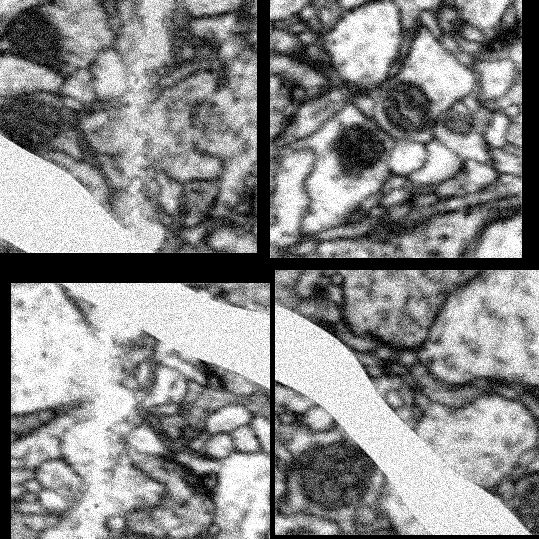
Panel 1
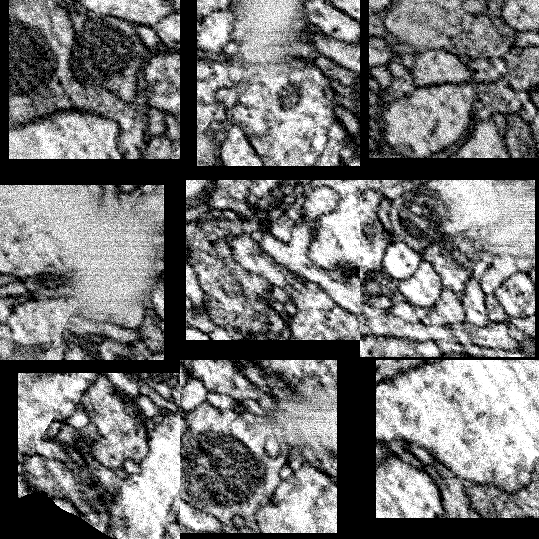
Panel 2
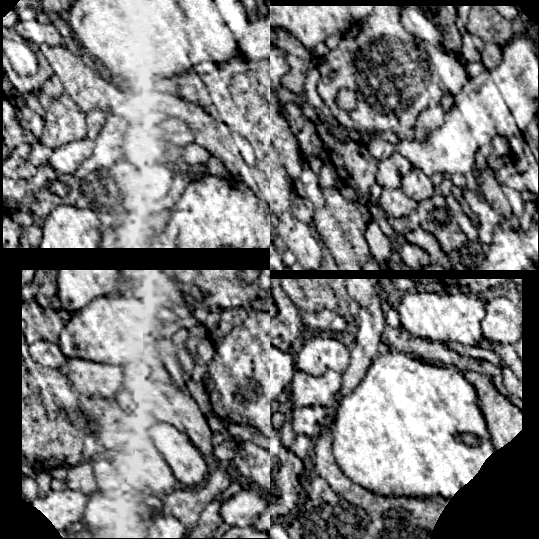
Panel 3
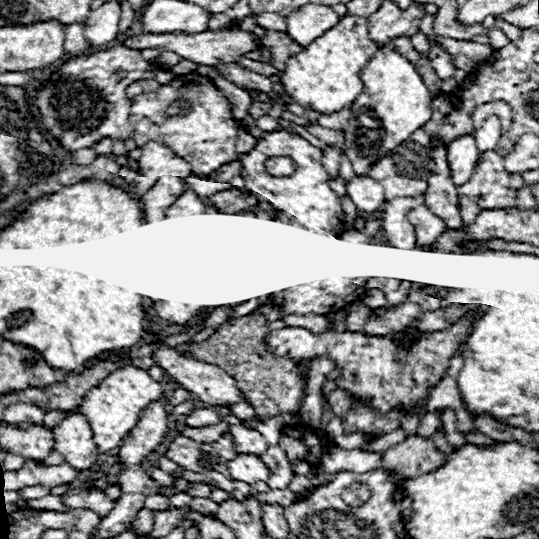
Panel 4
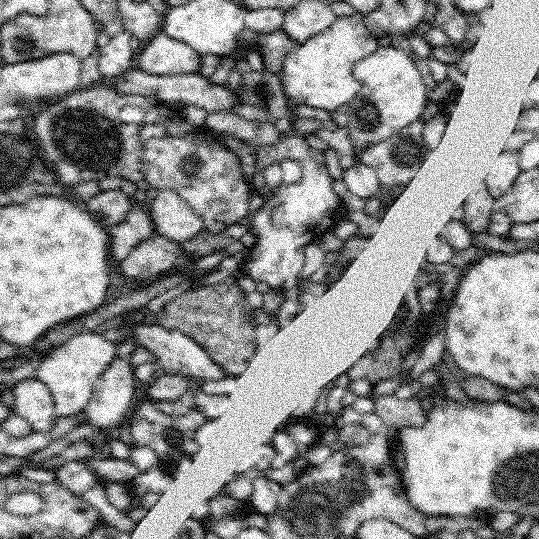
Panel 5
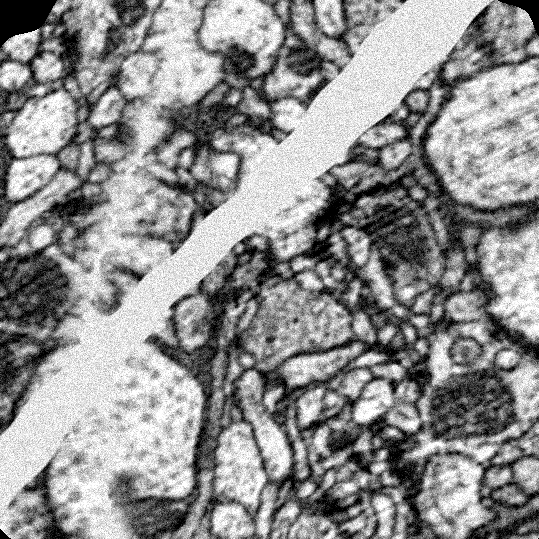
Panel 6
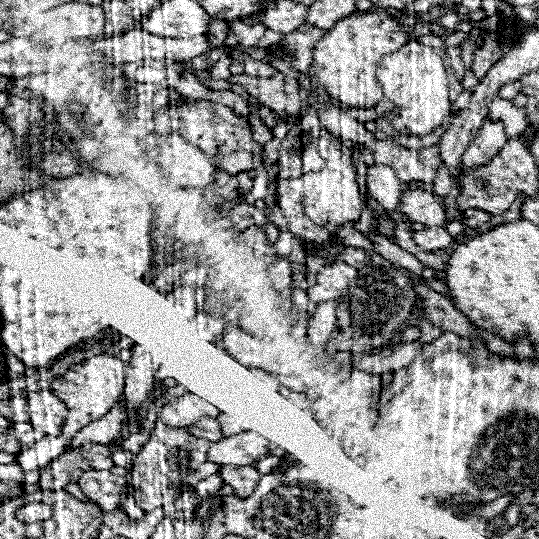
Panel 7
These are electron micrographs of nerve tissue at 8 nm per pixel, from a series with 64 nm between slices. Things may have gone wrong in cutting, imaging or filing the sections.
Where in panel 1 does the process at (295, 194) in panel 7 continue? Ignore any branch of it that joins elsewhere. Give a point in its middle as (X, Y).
(351, 168)

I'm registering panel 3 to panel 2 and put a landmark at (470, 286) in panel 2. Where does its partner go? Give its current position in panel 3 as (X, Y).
(109, 151)

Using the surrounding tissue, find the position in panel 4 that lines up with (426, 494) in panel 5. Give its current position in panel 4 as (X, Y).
(431, 535)

